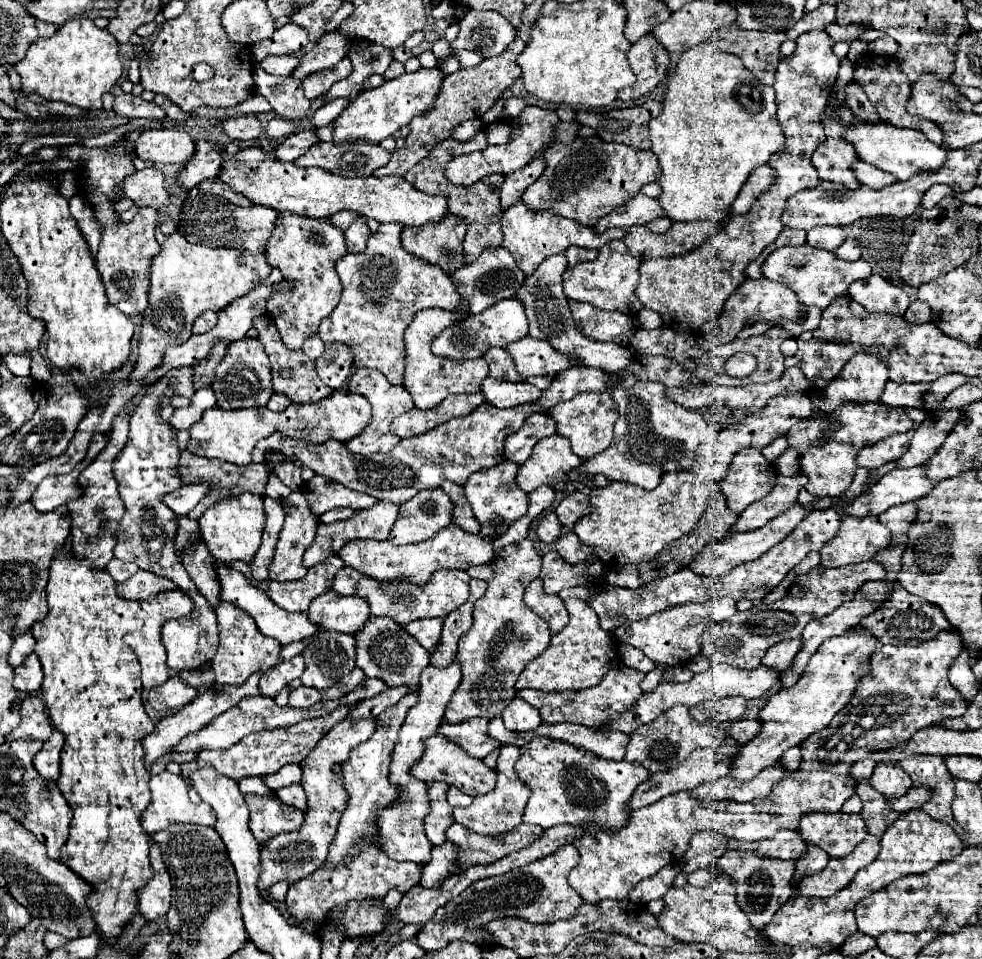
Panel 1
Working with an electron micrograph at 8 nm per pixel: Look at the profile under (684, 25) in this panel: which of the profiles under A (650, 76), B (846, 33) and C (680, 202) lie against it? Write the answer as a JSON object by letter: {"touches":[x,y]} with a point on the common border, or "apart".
{"A":{"touches":[660,42]},"B":"apart","C":{"touches":[695,44]}}

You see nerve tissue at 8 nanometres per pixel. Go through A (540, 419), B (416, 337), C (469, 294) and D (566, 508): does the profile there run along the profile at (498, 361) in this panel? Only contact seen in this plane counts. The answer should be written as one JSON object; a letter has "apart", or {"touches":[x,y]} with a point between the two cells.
{"A":"apart","B":{"touches":[487,364]},"C":"apart","D":"apart"}

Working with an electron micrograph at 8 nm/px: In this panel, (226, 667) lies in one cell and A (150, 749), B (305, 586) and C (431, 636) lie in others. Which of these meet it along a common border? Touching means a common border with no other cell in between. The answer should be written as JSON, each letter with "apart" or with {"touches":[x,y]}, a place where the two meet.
{"A":{"touches":[237,685]},"B":"apart","C":"apart"}

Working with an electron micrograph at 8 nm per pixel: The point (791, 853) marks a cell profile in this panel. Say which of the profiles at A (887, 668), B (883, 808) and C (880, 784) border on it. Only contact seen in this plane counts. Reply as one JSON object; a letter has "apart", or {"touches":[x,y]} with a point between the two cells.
{"A":{"touches":[774,835]},"B":"apart","C":"apart"}

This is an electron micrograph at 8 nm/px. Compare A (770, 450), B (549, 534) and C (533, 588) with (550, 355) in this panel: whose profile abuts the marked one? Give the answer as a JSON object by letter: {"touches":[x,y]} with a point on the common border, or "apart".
{"A":"apart","B":"apart","C":"apart"}

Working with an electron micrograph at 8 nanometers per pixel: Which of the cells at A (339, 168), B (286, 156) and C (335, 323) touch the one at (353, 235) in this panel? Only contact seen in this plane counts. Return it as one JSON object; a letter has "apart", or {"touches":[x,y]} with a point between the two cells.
{"A":"apart","B":"apart","C":{"touches":[362,250]}}

